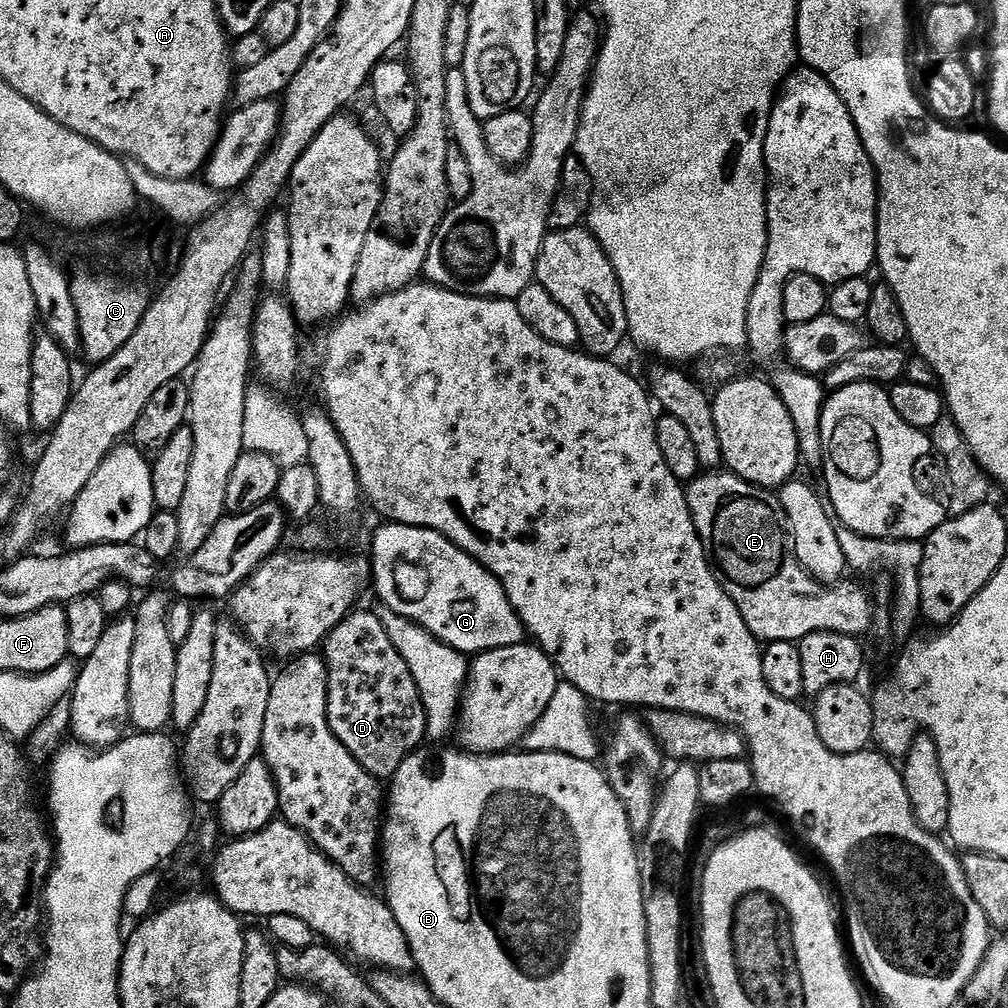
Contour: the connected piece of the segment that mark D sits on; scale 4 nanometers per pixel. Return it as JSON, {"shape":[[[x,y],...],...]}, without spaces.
{"shape":[[[353,610],[324,640],[322,655],[328,671],[326,714],[330,730],[370,775],[391,778],[398,766],[425,743],[428,719],[410,666],[394,650],[386,626],[375,611]]]}

